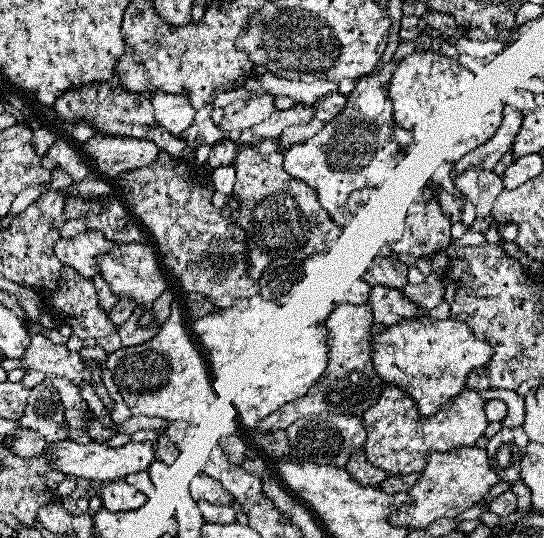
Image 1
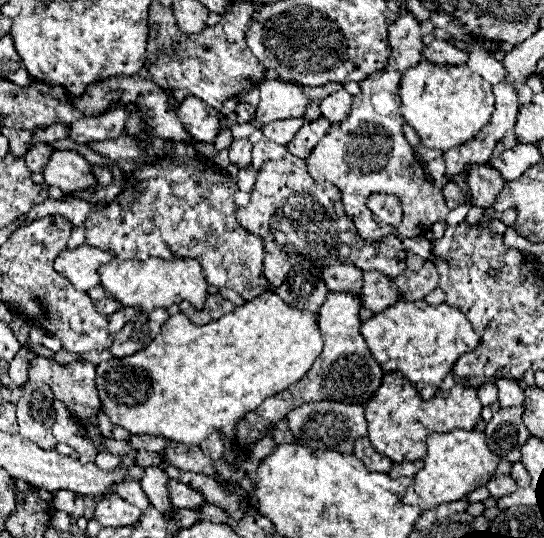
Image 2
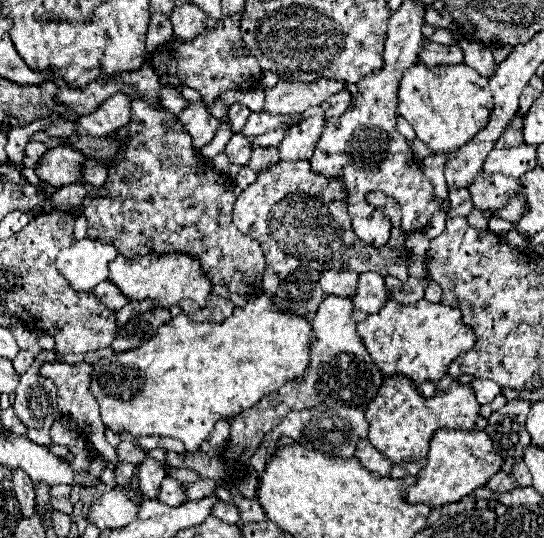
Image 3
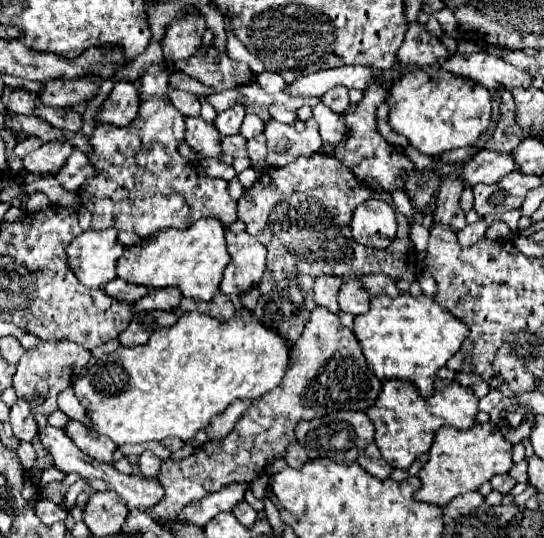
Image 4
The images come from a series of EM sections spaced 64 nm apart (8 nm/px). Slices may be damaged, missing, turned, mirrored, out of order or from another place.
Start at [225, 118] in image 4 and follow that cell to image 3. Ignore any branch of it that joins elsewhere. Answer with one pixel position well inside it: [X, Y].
[239, 115]

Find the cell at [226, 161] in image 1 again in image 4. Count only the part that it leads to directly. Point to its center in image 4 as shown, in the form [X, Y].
[235, 146]

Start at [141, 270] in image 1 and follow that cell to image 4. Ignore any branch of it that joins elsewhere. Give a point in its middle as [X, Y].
[193, 261]

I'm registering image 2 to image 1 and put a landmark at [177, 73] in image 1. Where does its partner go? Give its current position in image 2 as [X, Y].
[198, 73]

